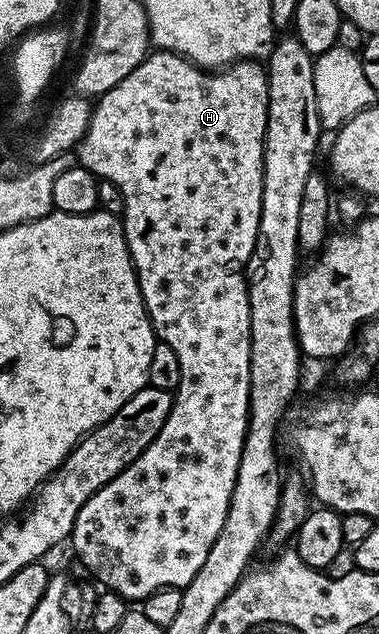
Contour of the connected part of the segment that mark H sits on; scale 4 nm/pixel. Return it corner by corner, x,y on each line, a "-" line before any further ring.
154,51
146,56
132,72
128,75
124,75
124,79
120,79
120,83
116,83
116,87
112,87
107,93
101,94
101,96
93,102
90,125
87,128
85,136
76,146
77,164
94,174
95,177
103,181
111,181
112,183
116,183
116,187
120,187
122,198
124,199
124,207
122,208
120,220
122,229
126,232
126,242
128,243
128,251
130,252
130,258
134,264
134,270
138,273
138,282
140,283
140,291
144,299
144,307
148,311
150,322
154,324
155,338
173,351
176,358
179,360
180,367
178,387
173,390
174,406
168,415
168,419
164,423
164,427
160,427
156,439
152,439
152,443
143,451
140,455
140,459
136,459
128,467
124,467
124,471
120,471
120,475
116,475
116,479
112,479
112,483
100,487
100,491
96,491
96,495
92,495
92,499
88,499
88,503
84,503
84,507
80,507
80,515
76,515
76,523
72,527
68,538
69,544
74,544
74,553
82,560
83,567
102,584
102,587
105,587
109,592
117,593
118,596
127,603
141,603
145,601
146,598
151,597
158,589
182,589
188,583
192,583
192,579
196,579
196,571
200,571
200,567
204,567
204,559
208,559
208,551
212,547
212,543
216,543
216,535
220,535
220,527
224,527
224,519
228,515
228,503
232,499
232,487
236,487
236,471
240,467
240,455
244,447
246,428
248,427
248,419
250,418
250,304
248,303
248,287
246,286
246,264
254,250
256,235
260,227
262,168
264,167
264,135
266,134
267,119
268,83
266,82
266,71
257,60
235,61
234,64
227,65
217,71
207,71
198,68
193,61
186,60
186,58
181,57
179,53

